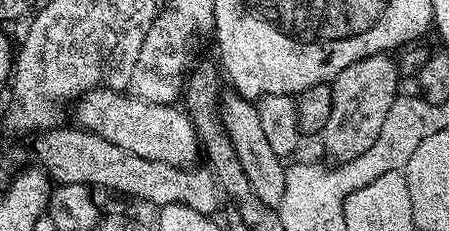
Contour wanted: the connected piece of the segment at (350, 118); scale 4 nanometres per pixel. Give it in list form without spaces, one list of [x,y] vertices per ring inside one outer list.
[[[381,54],[367,56],[342,70],[336,79],[331,81],[332,109],[330,118],[322,133],[324,152],[333,156],[333,161],[343,162],[358,158],[365,153],[379,136],[382,124],[390,114],[390,106],[396,100],[402,77],[397,61],[391,55]]]

